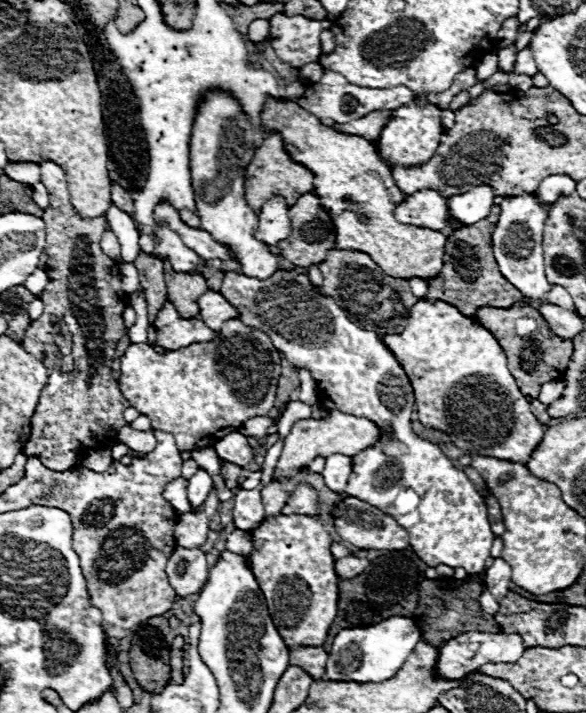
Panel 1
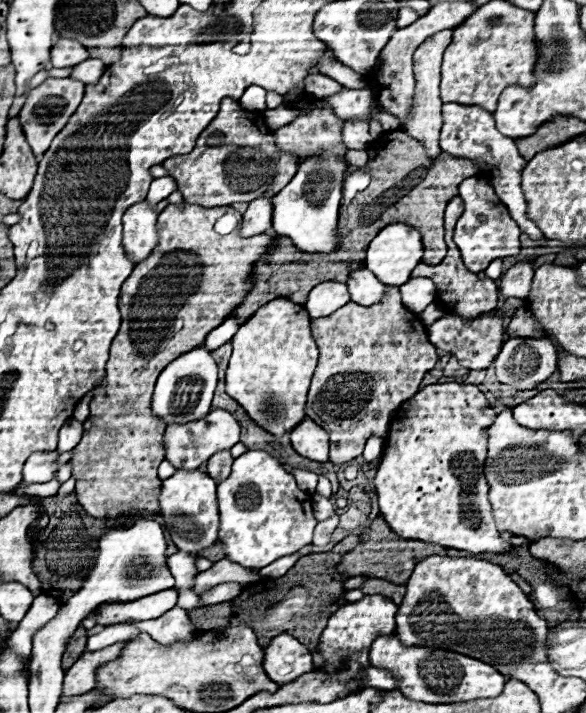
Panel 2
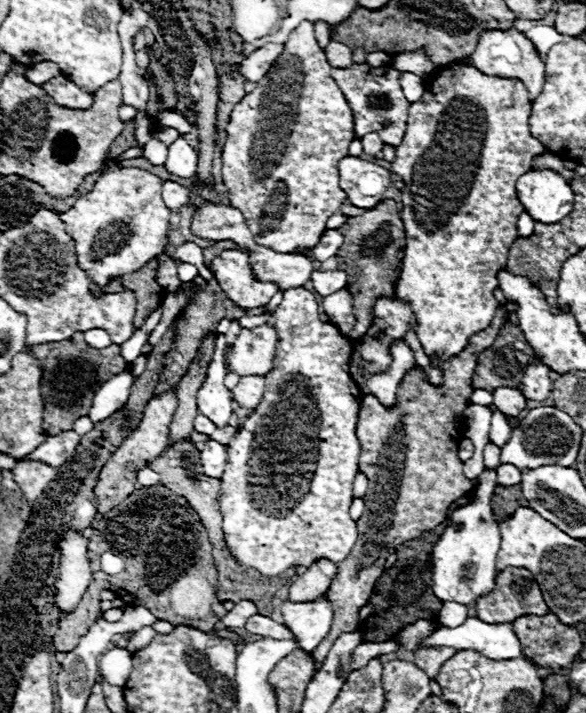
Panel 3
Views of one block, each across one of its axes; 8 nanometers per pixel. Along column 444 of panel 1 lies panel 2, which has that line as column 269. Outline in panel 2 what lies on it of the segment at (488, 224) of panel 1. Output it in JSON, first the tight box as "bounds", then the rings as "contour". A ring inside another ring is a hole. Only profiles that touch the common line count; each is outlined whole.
{"bounds":[228,130,480,324],"contour":[[[400,130],[386,132],[386,144],[378,154],[360,168],[362,172],[370,174],[370,184],[364,192],[360,192],[354,200],[344,202],[338,214],[338,252],[328,256],[308,256],[292,246],[288,236],[274,236],[272,248],[264,260],[256,262],[252,272],[252,290],[248,296],[228,314],[228,318],[236,318],[240,324],[248,320],[260,306],[268,304],[274,298],[288,298],[292,302],[304,304],[308,292],[318,286],[320,282],[336,280],[346,282],[352,270],[364,268],[364,250],[372,242],[372,238],[392,222],[406,222],[422,232],[424,242],[424,258],[422,262],[428,266],[436,266],[446,256],[446,242],[444,242],[444,208],[448,202],[458,196],[458,186],[462,180],[476,176],[480,170],[470,160],[452,158],[450,154],[442,152],[442,156],[432,164],[426,156],[426,148],[410,138]]]}

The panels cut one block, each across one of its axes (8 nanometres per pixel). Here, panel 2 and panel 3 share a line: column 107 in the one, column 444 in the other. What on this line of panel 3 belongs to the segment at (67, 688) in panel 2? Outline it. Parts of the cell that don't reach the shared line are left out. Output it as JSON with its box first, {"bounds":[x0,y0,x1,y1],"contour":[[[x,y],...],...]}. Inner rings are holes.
{"bounds":[414,648,458,680],"contour":[[[424,648],[414,654],[414,664],[418,664],[418,668],[422,668],[432,680],[436,680],[442,664],[450,660],[456,652],[458,650],[454,648]]]}

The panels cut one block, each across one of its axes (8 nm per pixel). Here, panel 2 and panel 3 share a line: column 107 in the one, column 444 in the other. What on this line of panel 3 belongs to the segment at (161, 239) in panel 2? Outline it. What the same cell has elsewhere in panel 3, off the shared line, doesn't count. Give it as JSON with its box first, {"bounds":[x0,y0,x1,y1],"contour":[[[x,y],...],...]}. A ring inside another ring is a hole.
{"bounds":[312,304,514,668],"contour":[[[506,304],[498,308],[498,316],[492,320],[492,326],[486,328],[486,332],[480,332],[478,336],[472,338],[472,342],[466,346],[466,352],[460,352],[454,360],[450,362],[432,362],[434,366],[438,366],[442,370],[442,386],[434,388],[426,374],[416,368],[412,372],[406,374],[402,386],[398,388],[398,404],[394,408],[384,408],[374,396],[364,396],[362,404],[360,404],[360,412],[358,412],[358,422],[356,422],[356,436],[360,442],[360,460],[358,460],[358,468],[360,472],[368,478],[368,490],[364,496],[364,514],[362,518],[356,522],[356,530],[358,530],[358,540],[352,548],[352,552],[346,556],[346,560],[338,562],[336,568],[336,576],[328,588],[328,600],[334,604],[334,624],[332,630],[328,632],[326,640],[322,640],[322,644],[318,644],[318,648],[312,652],[316,668],[320,668],[322,660],[326,658],[330,646],[334,644],[334,640],[342,634],[342,632],[354,632],[356,630],[356,614],[358,610],[370,600],[370,592],[378,580],[378,576],[382,576],[384,572],[384,560],[388,554],[394,552],[396,546],[400,546],[406,540],[418,538],[420,534],[424,534],[426,530],[436,528],[438,524],[442,524],[448,516],[450,504],[456,502],[458,498],[466,496],[472,490],[472,480],[468,480],[462,472],[462,462],[458,458],[458,442],[464,438],[464,408],[470,404],[470,392],[472,392],[472,374],[476,368],[476,360],[478,354],[488,348],[494,338],[498,336],[500,326],[504,324],[504,320],[508,320],[508,310],[514,310],[514,304]]]}

